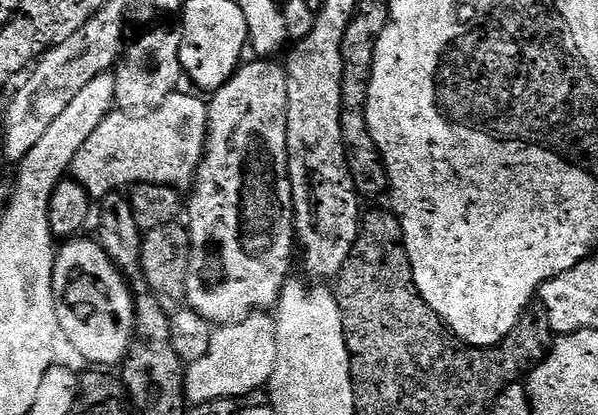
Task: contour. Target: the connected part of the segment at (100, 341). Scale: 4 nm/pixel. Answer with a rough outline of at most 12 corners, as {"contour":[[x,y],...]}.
{"contour":[[84,236],[58,247],[58,329],[87,362],[122,363],[133,291]]}

